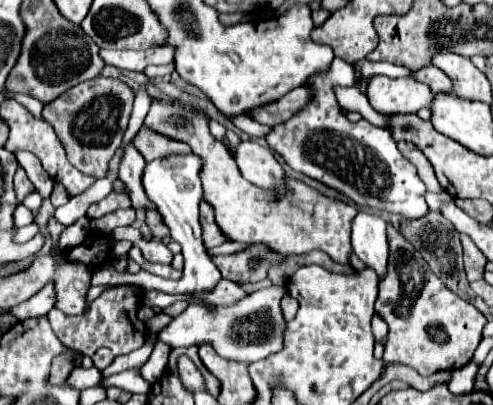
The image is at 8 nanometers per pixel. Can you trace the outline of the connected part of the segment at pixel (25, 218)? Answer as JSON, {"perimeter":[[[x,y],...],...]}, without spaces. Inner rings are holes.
{"perimeter":[[[20,204],[18,208],[16,208],[16,226],[20,228],[20,226],[28,226],[28,224],[32,224],[34,222],[34,214],[24,206],[24,204]]]}

